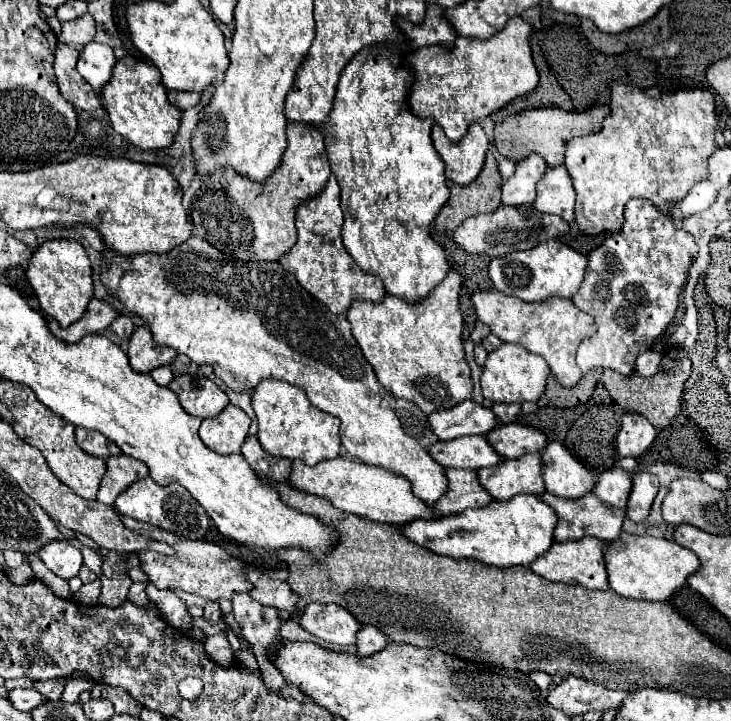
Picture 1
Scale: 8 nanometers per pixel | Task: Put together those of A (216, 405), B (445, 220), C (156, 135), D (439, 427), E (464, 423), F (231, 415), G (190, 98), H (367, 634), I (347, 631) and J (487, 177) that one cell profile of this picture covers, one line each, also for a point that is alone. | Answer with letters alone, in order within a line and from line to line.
A
B J
C
D E
F
G
H
I

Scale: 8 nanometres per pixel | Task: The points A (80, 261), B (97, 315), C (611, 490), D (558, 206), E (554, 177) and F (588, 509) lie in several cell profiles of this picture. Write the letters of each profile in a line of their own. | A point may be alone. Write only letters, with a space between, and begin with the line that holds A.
A
B
C
D E
F

